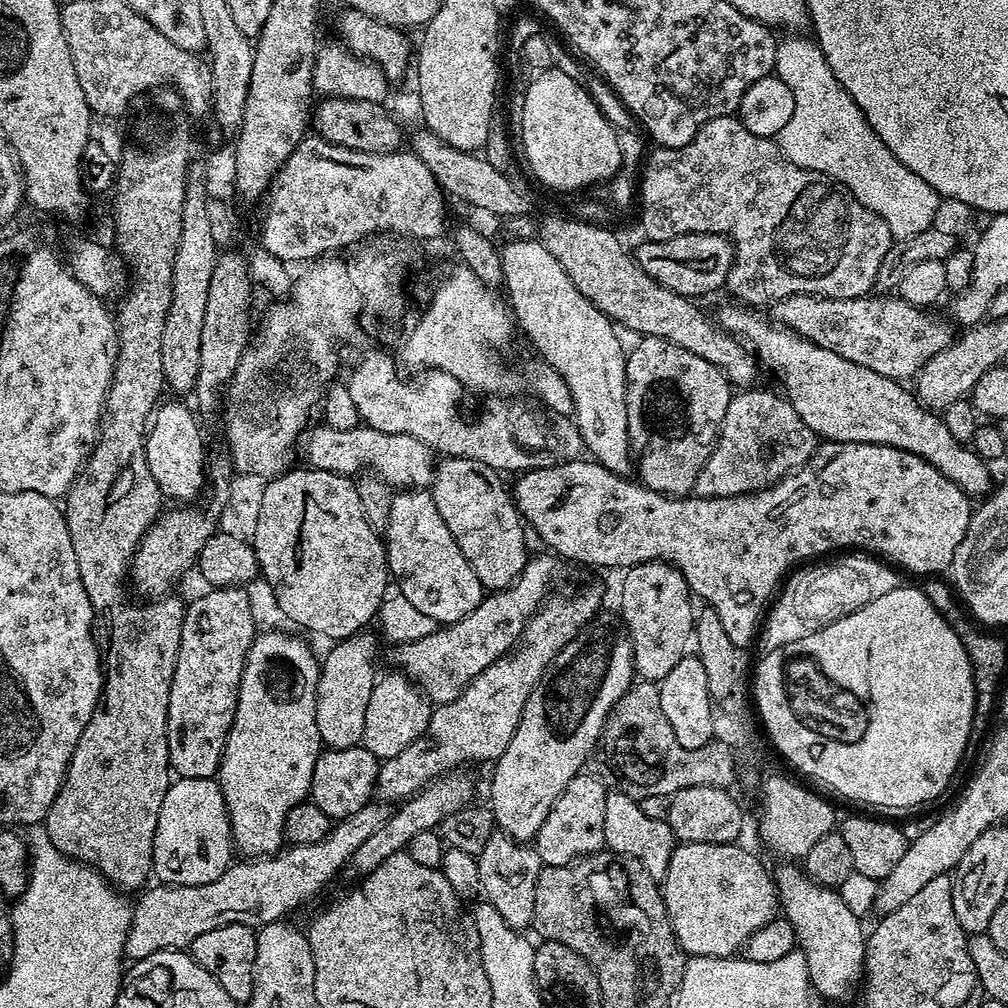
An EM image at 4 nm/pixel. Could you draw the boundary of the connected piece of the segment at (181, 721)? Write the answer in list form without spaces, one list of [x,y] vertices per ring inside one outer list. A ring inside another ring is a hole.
[[[243,587],[212,588],[205,596],[189,603],[184,610],[182,642],[178,646],[174,678],[170,682],[168,707],[168,763],[180,778],[213,779],[220,771],[226,738],[234,722],[242,674],[252,641],[258,635],[256,620],[252,617],[252,604]]]

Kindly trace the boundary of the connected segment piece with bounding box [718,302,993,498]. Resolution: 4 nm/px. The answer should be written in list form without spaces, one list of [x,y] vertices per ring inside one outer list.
[[[731,303],[720,312],[720,317],[718,317],[720,327],[725,328],[737,338],[743,338],[751,345],[757,361],[763,367],[765,364],[780,379],[780,384],[784,387],[783,395],[791,402],[792,409],[798,414],[798,418],[802,418],[802,422],[806,422],[806,426],[810,426],[810,430],[814,430],[821,441],[837,440],[851,444],[877,444],[906,450],[930,462],[930,466],[934,466],[943,476],[950,478],[950,482],[954,482],[972,498],[980,495],[983,497],[993,487],[992,476],[988,473],[989,465],[984,459],[971,447],[960,444],[958,438],[954,438],[954,434],[946,430],[946,422],[932,409],[924,407],[909,389],[907,392],[904,389],[907,387],[901,381],[891,380],[882,374],[874,374],[874,370],[866,370],[866,366],[846,362],[846,358],[834,354],[834,350],[826,350],[806,338],[797,336],[789,328],[780,327],[771,319],[763,320],[760,314],[739,303]]]

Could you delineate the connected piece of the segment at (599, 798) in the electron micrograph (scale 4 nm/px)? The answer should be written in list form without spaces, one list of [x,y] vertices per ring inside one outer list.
[[[581,771],[571,780],[554,802],[550,814],[546,814],[546,822],[542,822],[542,830],[536,835],[534,847],[541,865],[549,868],[566,866],[585,856],[594,856],[605,847],[608,793],[604,781],[591,771]]]

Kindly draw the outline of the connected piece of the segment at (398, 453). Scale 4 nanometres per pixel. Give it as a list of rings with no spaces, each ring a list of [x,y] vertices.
[[[327,426],[314,428],[307,433],[308,441],[307,436],[303,441],[304,452],[308,455],[307,463],[311,467],[337,472],[340,476],[349,478],[355,477],[361,470],[371,469],[393,490],[424,490],[429,487],[430,477],[434,471],[434,451],[426,442],[410,434],[383,433],[367,426],[346,430]]]

